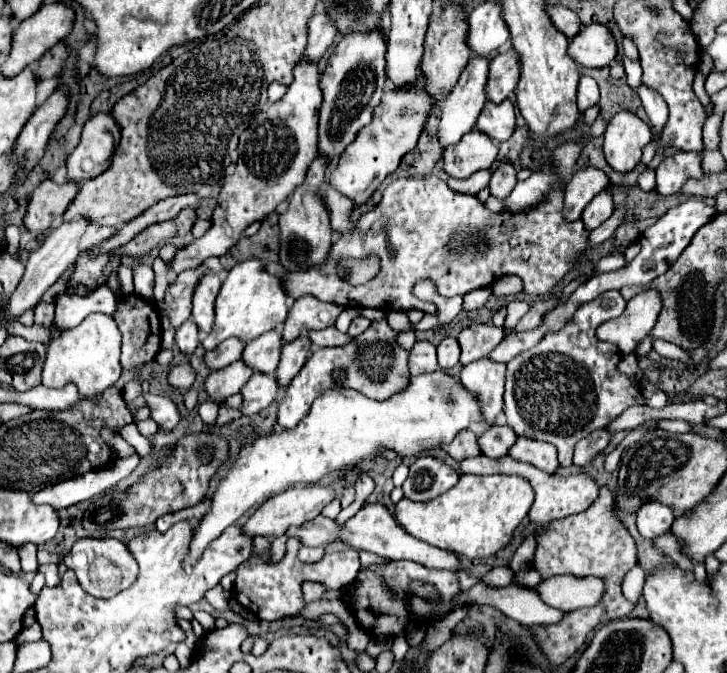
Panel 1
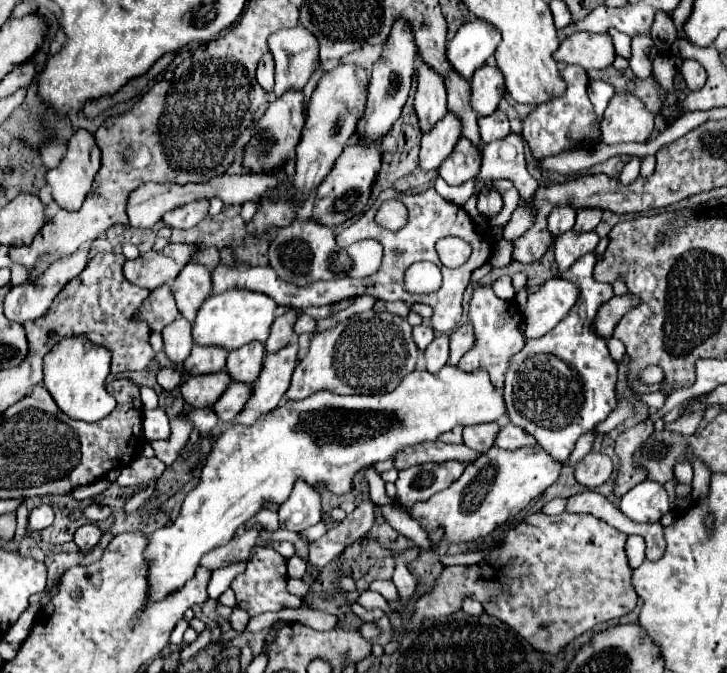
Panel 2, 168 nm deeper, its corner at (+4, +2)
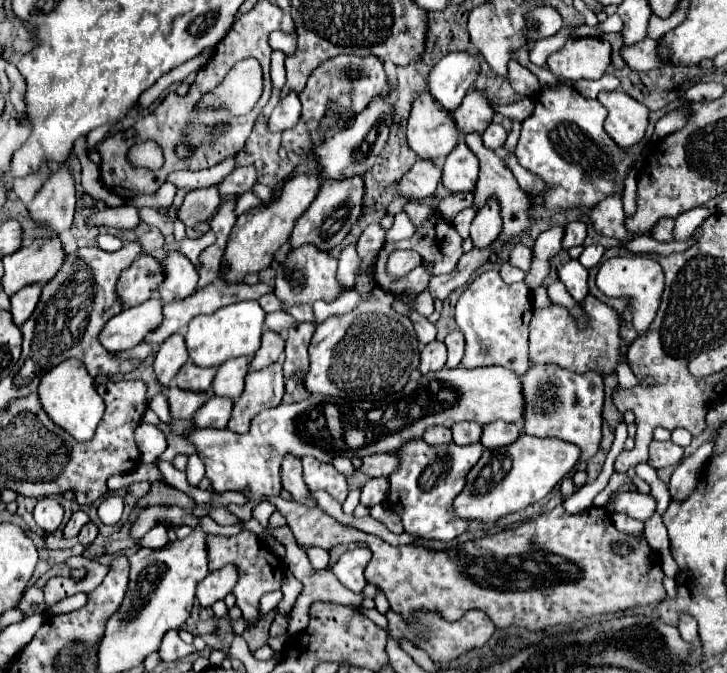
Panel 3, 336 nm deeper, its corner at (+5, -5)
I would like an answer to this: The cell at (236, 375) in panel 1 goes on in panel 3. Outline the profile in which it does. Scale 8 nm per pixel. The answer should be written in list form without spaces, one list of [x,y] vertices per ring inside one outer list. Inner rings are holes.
[[[169,386],[167,392],[167,402],[169,402],[169,412],[177,420],[189,420],[193,412],[207,400],[207,394],[197,394],[197,392],[187,392],[177,386]]]

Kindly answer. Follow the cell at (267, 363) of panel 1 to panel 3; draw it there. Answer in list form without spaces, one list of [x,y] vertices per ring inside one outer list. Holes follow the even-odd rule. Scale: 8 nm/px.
[[[231,358],[225,366],[219,366],[213,380],[213,394],[237,400],[245,386],[245,376],[249,372],[249,358]]]

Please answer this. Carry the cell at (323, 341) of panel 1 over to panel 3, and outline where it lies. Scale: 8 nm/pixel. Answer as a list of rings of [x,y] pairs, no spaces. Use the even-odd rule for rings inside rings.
[[[279,310],[279,312],[271,312],[271,314],[265,316],[265,326],[267,326],[269,330],[281,334],[281,336],[287,334],[287,330],[291,328],[293,322],[297,322],[297,320],[291,318],[291,316],[289,316],[287,312],[283,312],[283,310]]]

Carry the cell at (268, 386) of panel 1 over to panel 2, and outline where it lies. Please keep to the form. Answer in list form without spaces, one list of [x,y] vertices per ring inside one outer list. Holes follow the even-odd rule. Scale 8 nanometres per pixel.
[[[232,383],[224,395],[214,403],[214,411],[222,421],[234,421],[234,417],[242,411],[246,401],[250,399],[252,385],[250,383]]]

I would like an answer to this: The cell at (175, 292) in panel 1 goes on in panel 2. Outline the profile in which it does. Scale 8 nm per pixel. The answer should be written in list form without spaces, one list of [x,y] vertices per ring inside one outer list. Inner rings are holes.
[[[162,285],[150,293],[150,297],[144,301],[144,305],[138,311],[138,319],[144,319],[152,331],[162,333],[162,329],[172,323],[180,315],[174,295],[168,285]]]

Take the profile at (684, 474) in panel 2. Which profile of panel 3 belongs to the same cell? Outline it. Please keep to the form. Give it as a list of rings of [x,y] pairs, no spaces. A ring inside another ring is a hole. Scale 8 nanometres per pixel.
[[[653,440],[649,446],[649,464],[655,466],[669,466],[679,464],[683,460],[683,448],[675,442],[657,442]]]

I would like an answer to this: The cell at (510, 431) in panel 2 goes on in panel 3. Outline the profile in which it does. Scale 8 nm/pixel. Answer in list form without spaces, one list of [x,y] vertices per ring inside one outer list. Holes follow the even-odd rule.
[[[489,422],[489,426],[483,426],[481,434],[481,444],[485,448],[495,448],[495,446],[505,446],[511,444],[519,438],[519,428],[509,422]]]

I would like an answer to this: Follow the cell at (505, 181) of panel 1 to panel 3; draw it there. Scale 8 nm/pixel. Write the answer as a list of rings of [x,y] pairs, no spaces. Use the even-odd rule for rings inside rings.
[[[489,200],[483,208],[479,208],[473,224],[471,224],[471,240],[473,248],[491,246],[501,234],[501,206],[495,200]]]

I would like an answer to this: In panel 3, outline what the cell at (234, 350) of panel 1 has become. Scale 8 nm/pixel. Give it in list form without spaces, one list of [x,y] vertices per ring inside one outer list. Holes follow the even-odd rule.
[[[185,362],[175,376],[175,382],[181,390],[209,392],[215,372],[217,370],[213,370],[213,368],[199,368],[199,366],[193,366],[193,362]]]

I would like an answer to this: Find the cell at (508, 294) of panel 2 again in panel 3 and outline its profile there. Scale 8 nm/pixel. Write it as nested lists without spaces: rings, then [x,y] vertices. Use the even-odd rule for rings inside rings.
[[[503,262],[501,268],[499,268],[499,272],[501,272],[501,278],[507,284],[513,284],[517,280],[523,280],[523,276],[525,276],[525,272],[523,270],[517,270],[517,266],[513,266],[511,262]]]

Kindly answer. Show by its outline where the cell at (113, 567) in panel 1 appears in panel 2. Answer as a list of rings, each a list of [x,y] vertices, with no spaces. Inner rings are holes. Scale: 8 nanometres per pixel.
[[[88,523],[88,525],[82,525],[82,527],[76,529],[74,543],[78,545],[80,553],[86,555],[86,553],[90,553],[100,543],[100,535],[102,535],[102,531],[96,525]]]

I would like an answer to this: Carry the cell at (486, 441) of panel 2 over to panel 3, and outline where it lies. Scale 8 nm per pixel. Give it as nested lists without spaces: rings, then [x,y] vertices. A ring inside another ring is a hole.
[[[457,422],[457,426],[451,428],[453,432],[453,442],[455,444],[475,444],[481,440],[481,426],[477,422]]]

